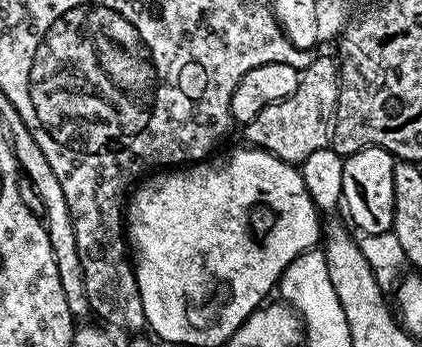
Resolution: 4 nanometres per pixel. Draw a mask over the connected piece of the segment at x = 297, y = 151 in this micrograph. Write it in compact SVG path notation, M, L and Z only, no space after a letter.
M314 57L306 70L300 71L295 92L283 100L267 104L255 120L244 123L245 138L250 147L266 150L279 160L300 164L311 156L311 152L326 149L331 142L331 119L341 97L342 85L339 81L339 62L336 57Z

